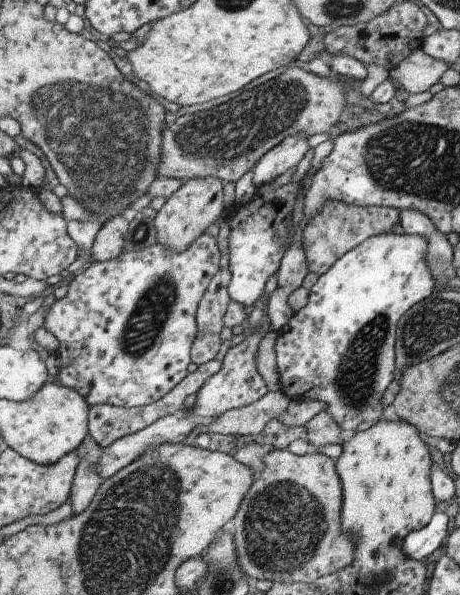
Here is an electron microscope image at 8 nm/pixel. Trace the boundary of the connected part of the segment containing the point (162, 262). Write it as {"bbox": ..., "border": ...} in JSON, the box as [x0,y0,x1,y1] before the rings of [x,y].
{"bbox":[43,233,221,408],"border":[[[203,233],[197,240],[193,240],[193,244],[189,244],[187,250],[183,250],[183,252],[169,250],[169,248],[161,246],[157,241],[157,244],[153,244],[153,246],[149,246],[144,250],[126,250],[125,254],[121,254],[121,256],[109,260],[109,262],[90,262],[83,272],[79,272],[78,276],[68,280],[69,292],[61,300],[56,300],[53,306],[49,308],[49,312],[46,314],[46,321],[43,322],[43,327],[59,340],[56,354],[61,368],[58,374],[58,380],[61,385],[81,394],[89,407],[99,406],[99,404],[109,404],[121,408],[143,407],[161,400],[167,392],[170,392],[185,376],[188,376],[187,369],[192,362],[191,348],[195,338],[197,338],[196,312],[213,276],[221,268],[221,257],[216,238]]]}

